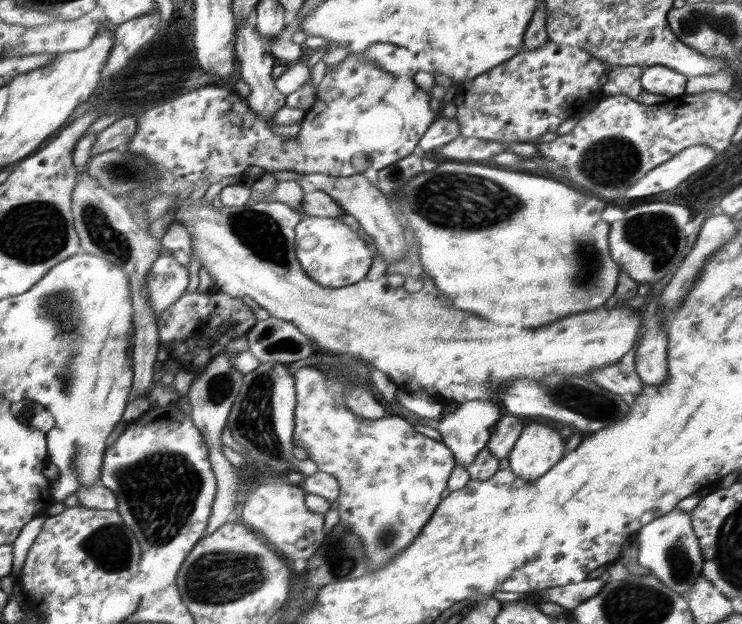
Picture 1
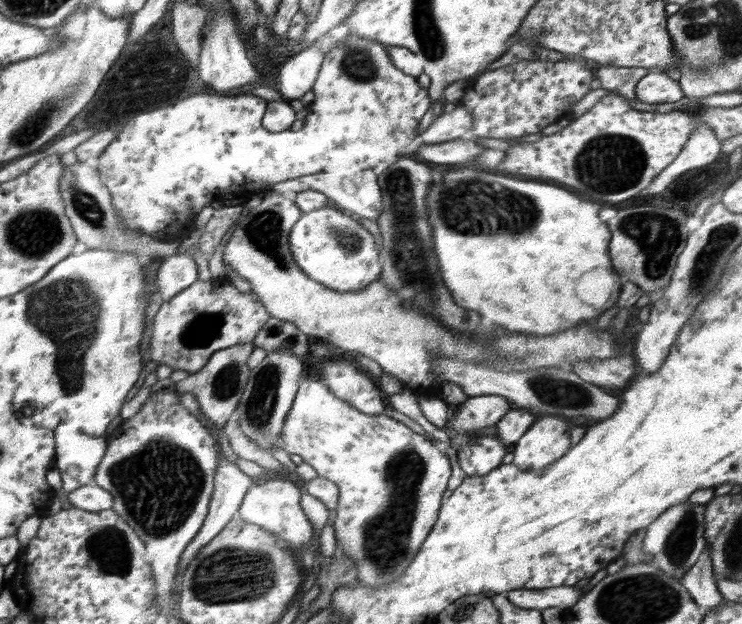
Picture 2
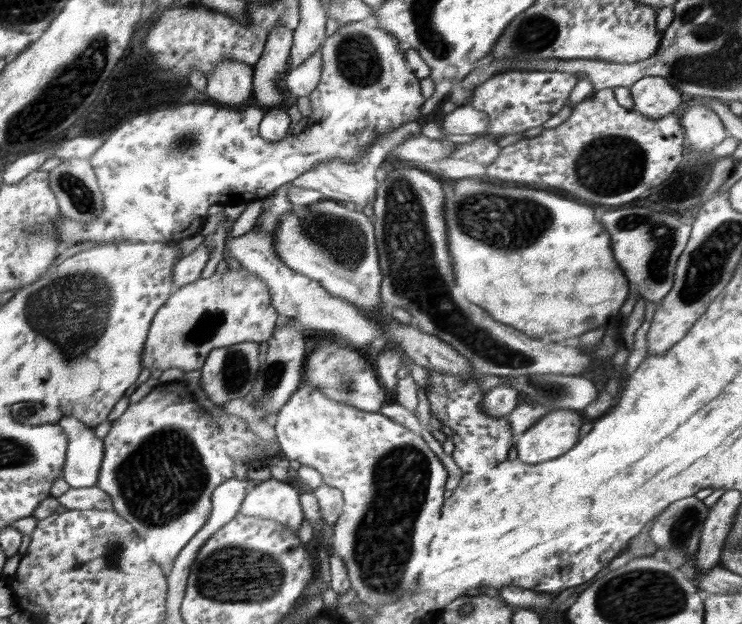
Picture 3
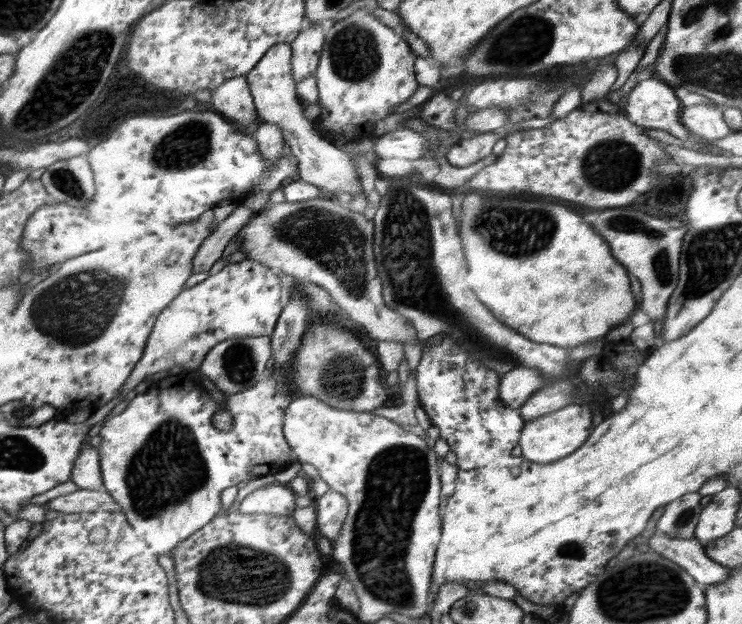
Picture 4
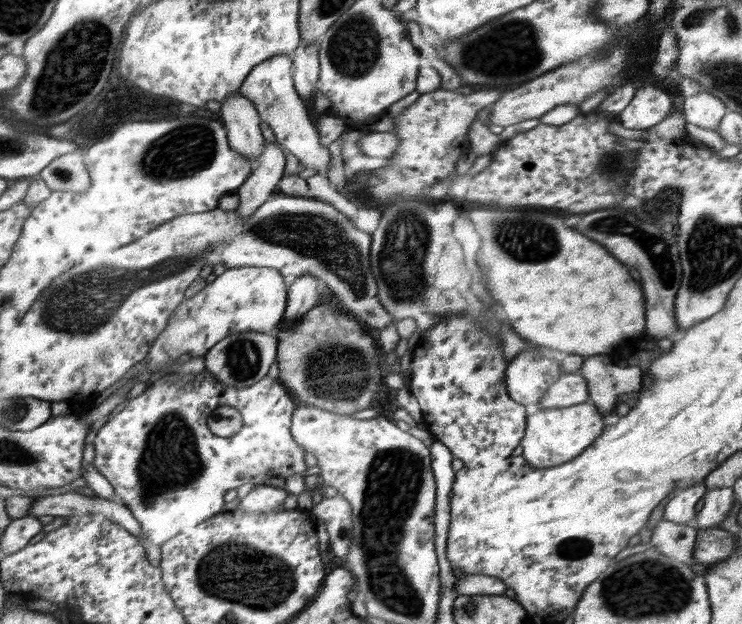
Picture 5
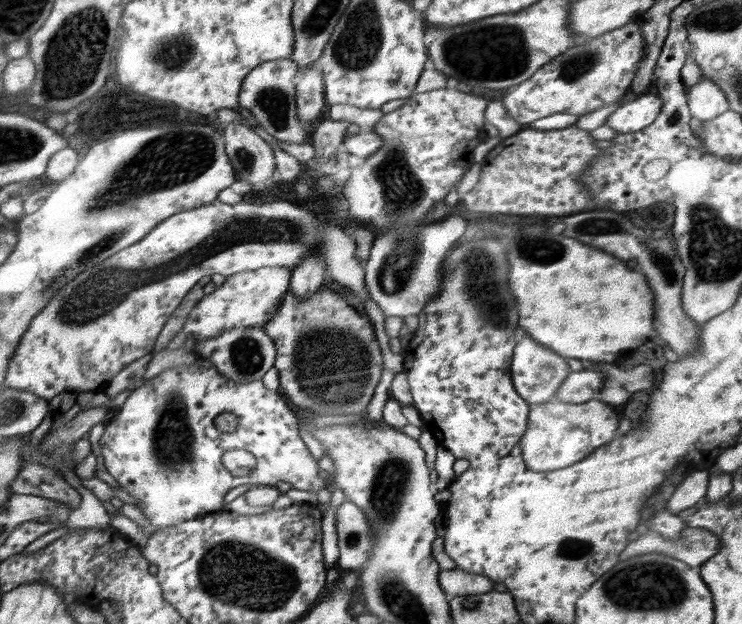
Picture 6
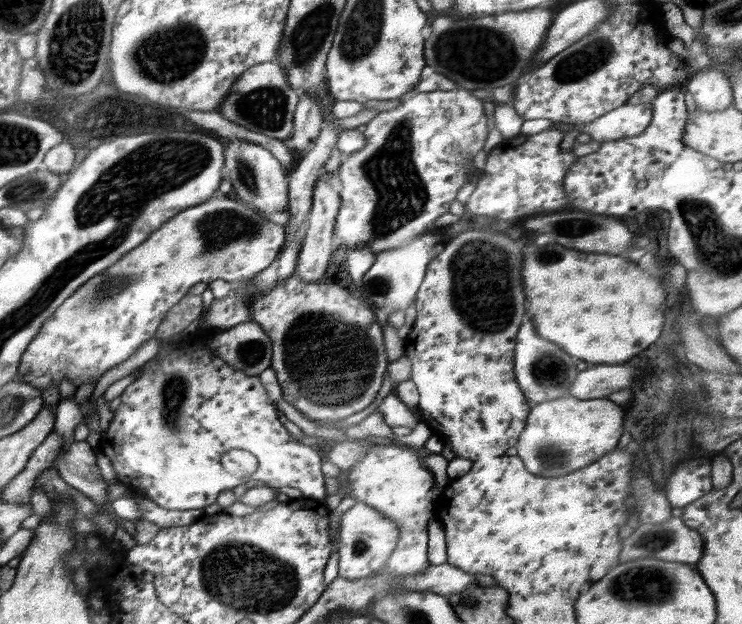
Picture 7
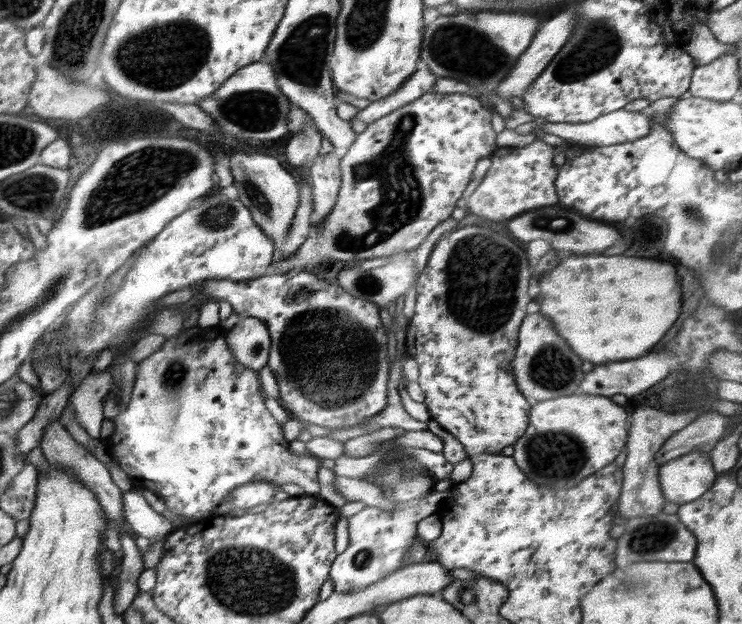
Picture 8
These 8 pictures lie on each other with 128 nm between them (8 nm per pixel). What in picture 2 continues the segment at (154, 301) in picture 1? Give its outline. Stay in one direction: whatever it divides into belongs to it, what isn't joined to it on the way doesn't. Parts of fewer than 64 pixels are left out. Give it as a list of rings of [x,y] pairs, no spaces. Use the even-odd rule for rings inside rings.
[[[176,252],[165,258],[156,272],[157,292],[163,301],[170,300],[199,280],[196,262],[187,253]]]

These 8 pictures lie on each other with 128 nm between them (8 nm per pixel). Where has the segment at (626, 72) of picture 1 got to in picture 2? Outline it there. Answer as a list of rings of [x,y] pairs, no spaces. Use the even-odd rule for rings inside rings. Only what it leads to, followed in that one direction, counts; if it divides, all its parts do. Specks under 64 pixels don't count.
[[[594,64],[595,78],[600,79],[601,88],[605,88],[626,99],[635,98],[635,86],[638,81],[648,74],[650,68],[616,67],[615,65]]]

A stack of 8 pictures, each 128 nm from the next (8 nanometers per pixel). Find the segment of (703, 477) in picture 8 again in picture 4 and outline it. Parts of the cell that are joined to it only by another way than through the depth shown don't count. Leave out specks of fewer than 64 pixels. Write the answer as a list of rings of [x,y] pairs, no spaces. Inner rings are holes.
[[[686,493],[679,499],[664,506],[664,513],[658,519],[656,533],[671,537],[692,538],[703,507],[700,505],[701,494]]]

